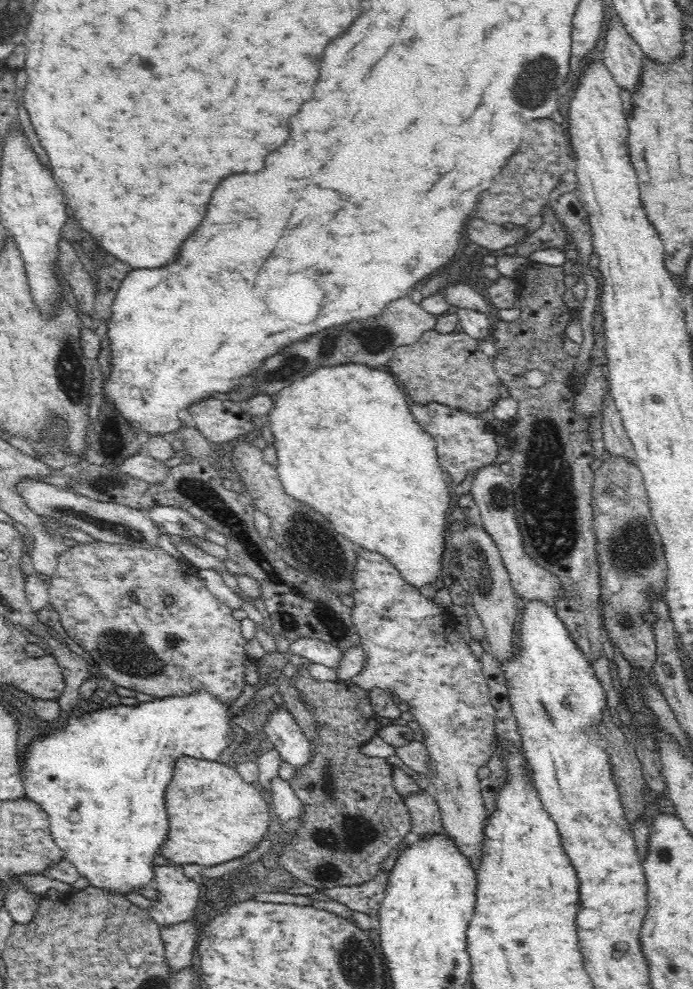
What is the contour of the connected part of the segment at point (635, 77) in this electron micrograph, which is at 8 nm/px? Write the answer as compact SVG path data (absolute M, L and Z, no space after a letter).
M620 15L610 19L604 38L602 61L619 86L633 92L642 78L642 63L646 60L642 46L632 37Z

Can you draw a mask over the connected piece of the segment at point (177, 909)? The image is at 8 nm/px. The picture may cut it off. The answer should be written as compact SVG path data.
M158 865L153 886L159 895L152 900L148 911L162 928L189 922L203 905L205 886L189 878L180 865Z

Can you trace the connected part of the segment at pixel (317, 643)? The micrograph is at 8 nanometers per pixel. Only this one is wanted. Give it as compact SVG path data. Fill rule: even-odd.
M300 637L293 641L292 652L312 662L335 669L343 655L343 650L339 646L312 637Z

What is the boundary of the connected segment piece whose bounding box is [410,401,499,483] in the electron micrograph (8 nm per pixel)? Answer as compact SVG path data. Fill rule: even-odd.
M438 402L410 403L410 410L418 424L429 433L437 444L437 455L442 472L454 483L462 483L470 473L489 465L498 456L497 424L491 424L482 412L462 410Z

